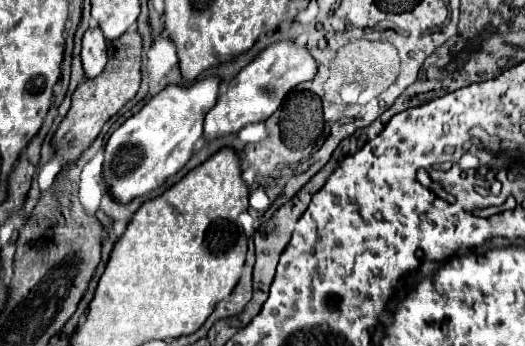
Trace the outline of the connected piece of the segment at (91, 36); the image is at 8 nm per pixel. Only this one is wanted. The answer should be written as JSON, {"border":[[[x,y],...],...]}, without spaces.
{"border":[[[98,26],[88,28],[82,38],[82,66],[86,72],[86,78],[94,78],[102,72],[106,66],[106,48],[108,42]]]}

